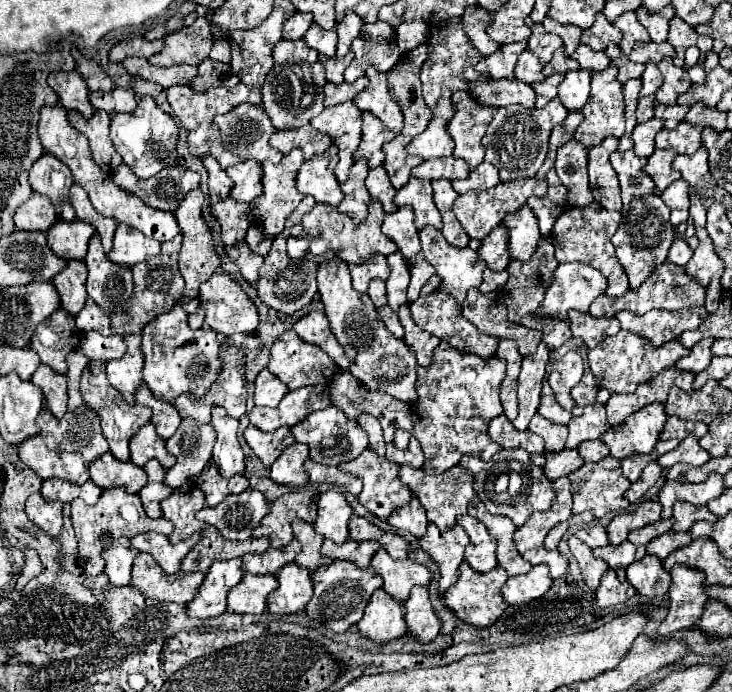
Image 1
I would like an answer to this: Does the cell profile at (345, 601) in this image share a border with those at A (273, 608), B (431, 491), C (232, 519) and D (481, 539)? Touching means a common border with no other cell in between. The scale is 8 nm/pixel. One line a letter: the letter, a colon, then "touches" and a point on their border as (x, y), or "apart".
A: touches (312, 591)
B: apart
C: apart
D: apart

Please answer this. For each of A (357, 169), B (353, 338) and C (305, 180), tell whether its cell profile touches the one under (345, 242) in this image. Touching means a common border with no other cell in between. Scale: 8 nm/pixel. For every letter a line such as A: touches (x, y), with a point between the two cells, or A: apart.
A: touches (364, 220)
B: touches (341, 259)
C: touches (327, 204)

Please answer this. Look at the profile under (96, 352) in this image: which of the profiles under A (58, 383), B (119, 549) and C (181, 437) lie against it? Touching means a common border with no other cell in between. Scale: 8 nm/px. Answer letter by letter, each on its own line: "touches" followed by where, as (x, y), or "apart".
A: apart
B: apart
C: apart

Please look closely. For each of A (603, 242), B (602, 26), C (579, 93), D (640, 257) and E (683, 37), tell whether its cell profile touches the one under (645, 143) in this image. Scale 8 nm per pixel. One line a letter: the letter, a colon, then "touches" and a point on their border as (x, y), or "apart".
A: apart
B: apart
C: apart
D: apart
E: apart

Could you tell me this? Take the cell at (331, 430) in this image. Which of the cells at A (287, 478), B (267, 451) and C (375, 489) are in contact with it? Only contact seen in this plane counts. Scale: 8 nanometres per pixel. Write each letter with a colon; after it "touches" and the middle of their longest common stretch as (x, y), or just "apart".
A: touches (306, 445)
B: touches (293, 435)
C: touches (354, 458)

